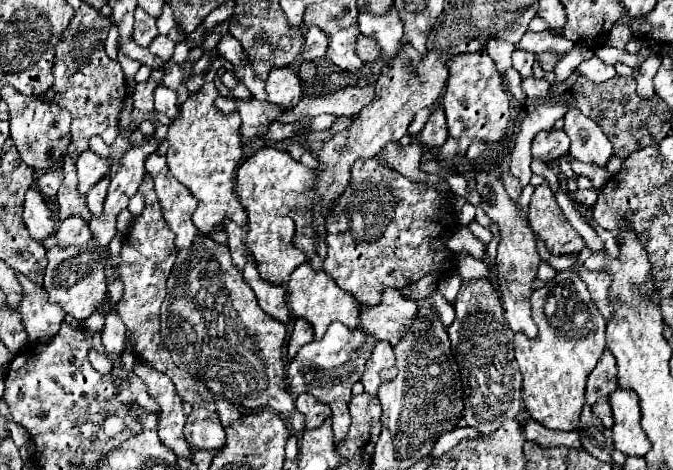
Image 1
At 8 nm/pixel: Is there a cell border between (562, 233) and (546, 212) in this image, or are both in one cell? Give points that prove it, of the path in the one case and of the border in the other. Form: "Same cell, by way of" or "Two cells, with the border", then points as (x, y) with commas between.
Same cell, by way of (555, 222)

